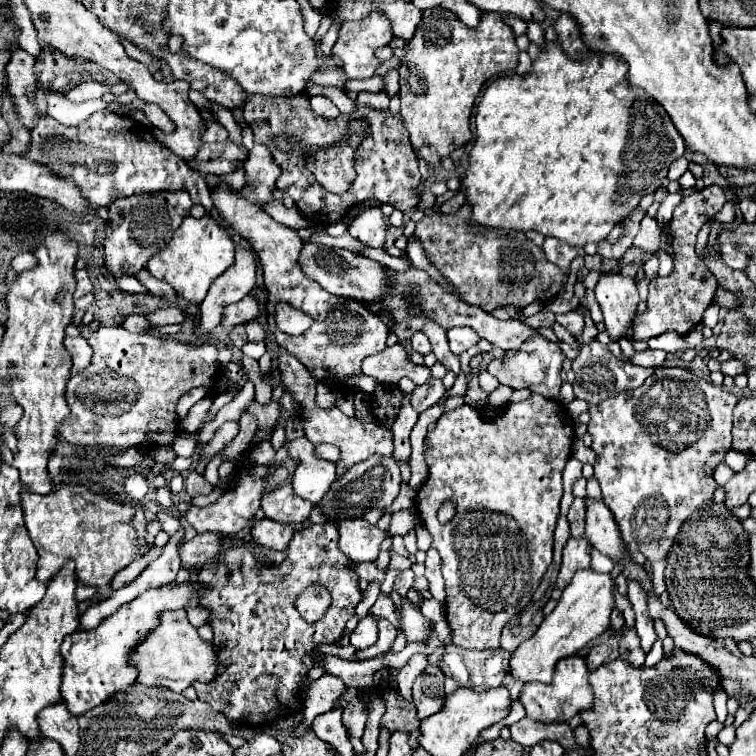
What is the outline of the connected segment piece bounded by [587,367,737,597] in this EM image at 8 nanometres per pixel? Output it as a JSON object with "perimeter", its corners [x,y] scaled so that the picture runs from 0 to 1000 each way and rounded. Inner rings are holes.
{"perimeter":[[[872,485],[845,515],[840,517],[824,517],[821,522],[813,522],[813,525],[806,525],[790,536],[779,536],[779,560],[776,560],[776,570],[782,573],[784,578],[784,597],[790,599],[790,610],[787,610],[787,631],[792,634],[792,642],[795,642],[795,652],[798,652],[798,665],[808,673],[811,684],[813,684],[813,692],[821,702],[821,710],[824,710],[824,718],[829,718],[829,726],[832,729],[848,729],[861,745],[864,745],[864,784],[866,790],[872,790],[877,782],[880,782],[880,769],[877,769],[877,755],[880,755],[880,747],[882,747],[882,729],[885,724],[890,721],[890,713],[893,708],[898,705],[903,689],[925,671],[930,671],[935,663],[943,660],[943,649],[948,644],[946,634],[943,634],[943,620],[959,607],[959,599],[967,594],[967,567],[970,567],[970,538],[975,536],[975,525],[970,520],[964,520],[962,515],[956,512],[948,512],[943,507],[935,507],[930,499],[919,496],[917,491],[911,488],[901,488],[901,485]],[[882,552],[885,554],[893,554],[896,560],[903,560],[903,562],[872,562],[872,560],[882,560]]]}

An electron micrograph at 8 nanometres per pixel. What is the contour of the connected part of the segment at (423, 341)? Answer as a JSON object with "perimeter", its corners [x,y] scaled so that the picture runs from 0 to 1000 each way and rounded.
{"perimeter":[[[557,438],[546,443],[546,448],[544,448],[544,459],[546,459],[546,464],[552,464],[552,467],[557,467],[557,470],[570,467],[570,454],[567,454],[565,443],[557,440]]]}

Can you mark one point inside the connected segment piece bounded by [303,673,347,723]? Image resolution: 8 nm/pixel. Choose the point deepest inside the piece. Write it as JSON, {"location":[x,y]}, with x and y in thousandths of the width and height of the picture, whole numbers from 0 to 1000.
{"location":[425,919]}

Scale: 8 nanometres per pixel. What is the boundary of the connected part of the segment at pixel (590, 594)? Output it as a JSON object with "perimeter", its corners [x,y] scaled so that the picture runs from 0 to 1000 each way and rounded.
{"perimeter":[[[782,753],[763,755],[761,763],[755,766],[755,771],[745,779],[739,800],[729,808],[729,813],[724,813],[718,819],[710,837],[702,845],[692,848],[676,864],[673,890],[692,903],[713,901],[713,903],[726,906],[731,898],[734,877],[739,872],[766,864],[779,848],[784,848],[787,843],[792,843],[803,835],[806,816],[811,808],[808,779],[811,779],[811,769],[806,761],[795,761]]]}

